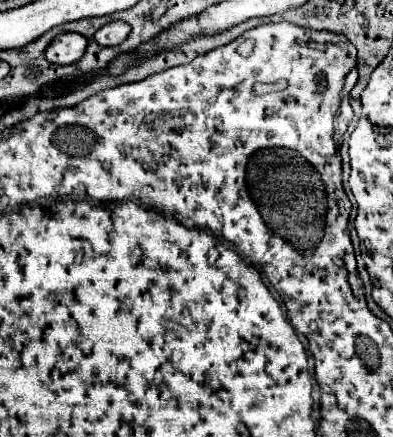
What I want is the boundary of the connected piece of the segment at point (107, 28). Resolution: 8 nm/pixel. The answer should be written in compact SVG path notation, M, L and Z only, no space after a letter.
M109 22L95 32L95 42L101 46L117 46L129 36L131 28L125 22Z

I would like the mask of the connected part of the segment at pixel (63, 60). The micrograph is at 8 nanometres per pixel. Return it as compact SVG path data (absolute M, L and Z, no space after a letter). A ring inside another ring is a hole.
M65 32L65 34L59 34L45 50L45 58L51 62L51 64L75 64L83 52L87 48L87 40L75 32Z

